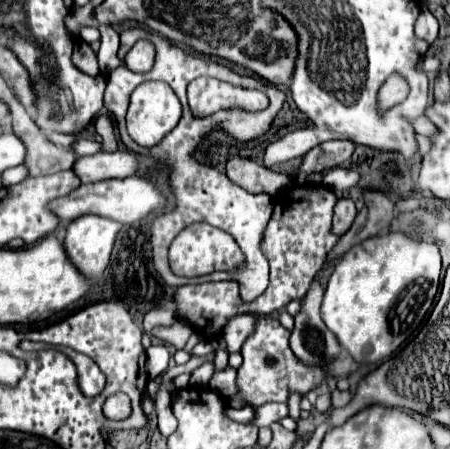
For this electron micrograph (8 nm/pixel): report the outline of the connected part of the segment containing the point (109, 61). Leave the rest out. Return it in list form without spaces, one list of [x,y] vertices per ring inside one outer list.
[[[102,24],[100,28],[100,50],[98,50],[98,62],[100,70],[104,74],[110,72],[110,68],[116,68],[120,64],[116,52],[118,52],[118,30],[114,26]]]

